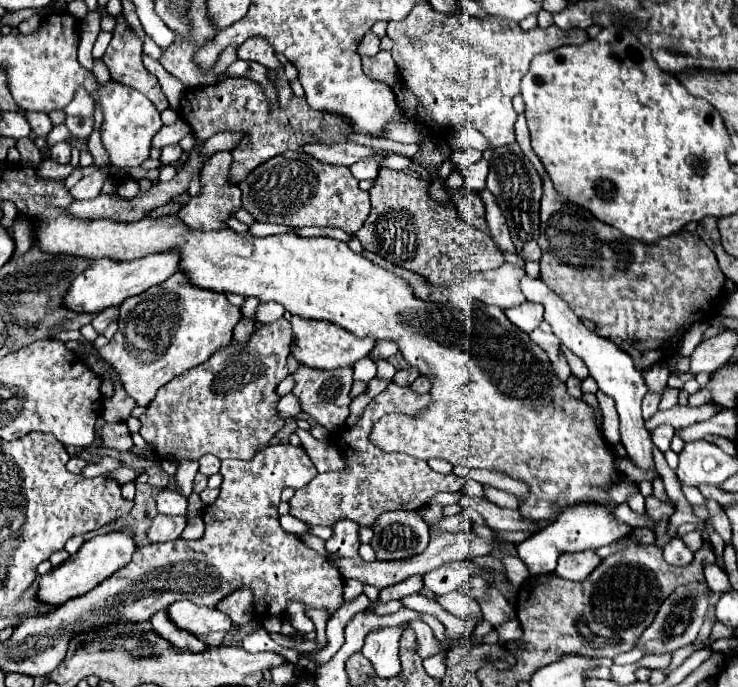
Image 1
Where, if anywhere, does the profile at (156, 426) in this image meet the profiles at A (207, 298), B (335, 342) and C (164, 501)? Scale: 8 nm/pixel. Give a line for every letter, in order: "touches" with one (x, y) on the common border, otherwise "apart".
A: touches (188, 369)
B: touches (291, 337)
C: apart

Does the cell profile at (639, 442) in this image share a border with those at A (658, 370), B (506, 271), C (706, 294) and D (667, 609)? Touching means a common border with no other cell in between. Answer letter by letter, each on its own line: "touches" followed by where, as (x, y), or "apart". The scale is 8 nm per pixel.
A: touches (645, 382)
B: touches (521, 288)
C: touches (620, 348)
D: apart

